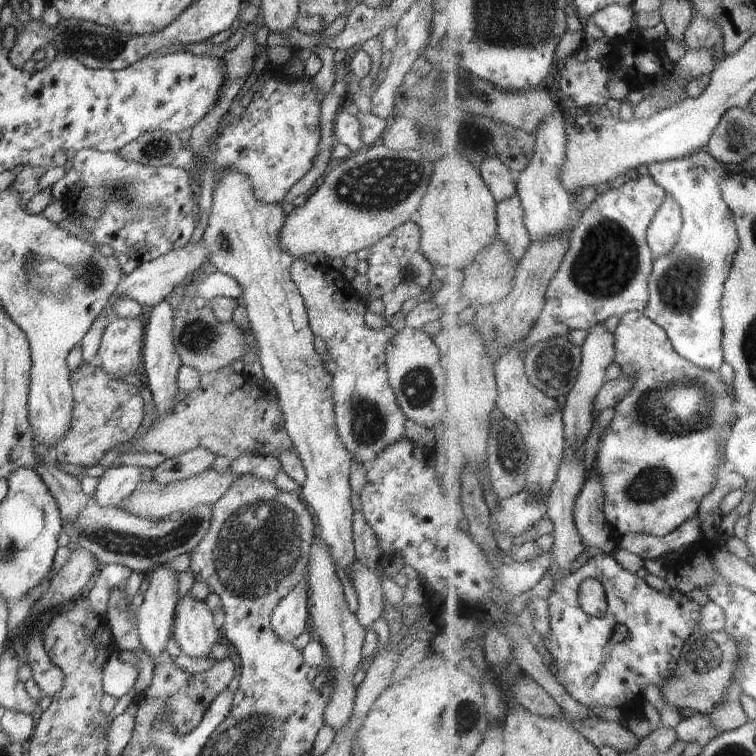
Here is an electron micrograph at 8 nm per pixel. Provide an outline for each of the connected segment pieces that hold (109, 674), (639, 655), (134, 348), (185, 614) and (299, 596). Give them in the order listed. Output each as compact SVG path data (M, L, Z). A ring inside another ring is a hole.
M113 652L102 670L102 685L105 694L121 698L128 694L136 683L139 669L131 663L122 662L119 653Z
M595 553L589 561L576 572L568 574L560 584L555 585L550 601L552 630L544 637L546 648L552 655L552 670L560 684L576 700L588 708L622 708L633 706L638 712L648 707L647 693L653 686L662 687L678 673L678 665L688 639L701 624L702 609L697 602L674 588L663 591L652 588L646 579L630 572L610 553ZM588 578L597 578L606 590L608 610L603 618L592 616L584 611L580 604L580 586Z
M113 317L104 328L97 350L99 366L113 379L141 370L146 318Z
M189 593L176 605L173 636L182 654L192 658L206 658L217 641L223 640L216 628L212 612L205 601L194 600Z
M302 580L276 604L271 614L271 628L278 638L290 642L307 630L308 596L307 581Z

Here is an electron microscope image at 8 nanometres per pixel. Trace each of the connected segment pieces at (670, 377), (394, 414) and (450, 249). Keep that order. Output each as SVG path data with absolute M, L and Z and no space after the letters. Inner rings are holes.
M632 311L624 315L616 329L615 336L617 338L617 363L622 367L625 376L636 380L636 386L634 386L632 394L621 400L616 407L613 421L605 430L605 436L599 443L596 465L600 470L602 484L606 488L606 518L608 518L608 524L614 528L617 538L628 534L652 534L664 537L679 530L689 520L694 520L700 512L700 504L718 484L722 460L727 460L726 452L720 454L720 450L725 448L730 429L739 419L736 406L740 402L734 384L726 384L722 380L722 374L718 368L700 368L700 366L696 366L696 364L692 364L692 362L688 362L683 356L680 356L680 353L674 348L670 336L668 336L668 332L653 318L648 318L645 312Z
M298 259L292 261L289 268L290 276L296 288L302 295L304 306L314 336L320 336L326 342L327 352L336 362L336 371L332 375L332 392L334 392L334 414L336 432L346 447L346 450L367 467L376 460L376 454L386 446L406 438L406 416L396 402L394 391L388 382L386 368L386 346L392 340L397 330L390 324L378 330L372 330L364 324L364 314L367 312L366 302L358 296L352 284L341 272L326 263Z
M452 153L432 161L430 178L415 215L415 223L421 230L421 253L439 272L444 266L468 268L498 238L499 203L481 169L466 160L466 156Z

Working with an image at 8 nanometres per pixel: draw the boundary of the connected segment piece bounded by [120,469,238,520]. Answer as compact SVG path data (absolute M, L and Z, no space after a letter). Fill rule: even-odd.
M212 469L200 474L200 476L170 484L160 484L154 481L140 482L140 486L122 502L120 510L143 519L168 519L172 512L188 512L188 510L192 510L194 506L200 506L200 504L212 506L219 498L224 496L225 492L228 492L228 488L232 486L234 480L238 480L238 475L231 469L226 470L223 474Z

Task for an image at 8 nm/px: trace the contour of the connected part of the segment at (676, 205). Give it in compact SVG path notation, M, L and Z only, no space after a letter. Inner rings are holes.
M669 194L654 218L648 233L648 240L656 261L664 256L670 256L676 250L683 232L684 221L679 200Z

